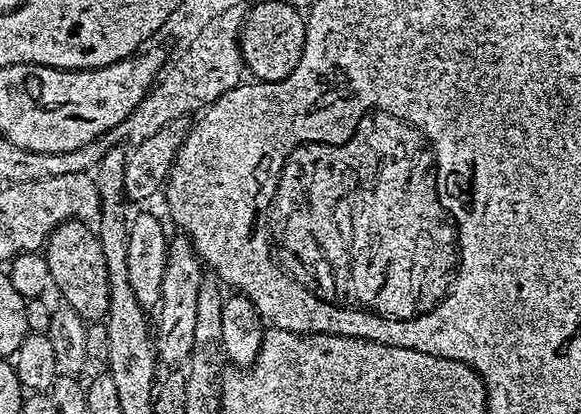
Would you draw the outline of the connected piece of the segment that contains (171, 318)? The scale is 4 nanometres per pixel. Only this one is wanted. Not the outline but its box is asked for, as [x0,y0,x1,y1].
[154,238,204,370]

